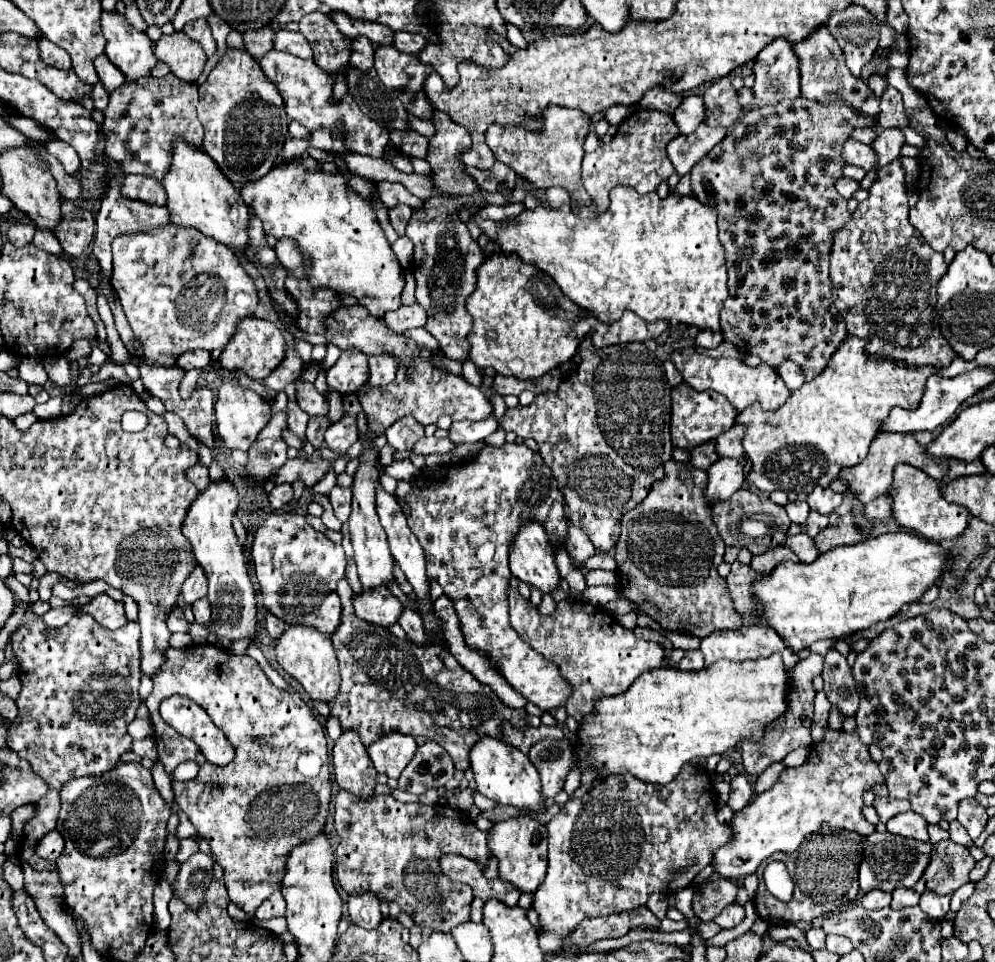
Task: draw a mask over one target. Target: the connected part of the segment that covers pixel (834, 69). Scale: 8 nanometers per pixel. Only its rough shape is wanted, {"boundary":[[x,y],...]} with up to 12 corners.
{"boundary":[[825,26],[795,42],[801,96],[843,98],[877,116],[879,98],[845,66]]}

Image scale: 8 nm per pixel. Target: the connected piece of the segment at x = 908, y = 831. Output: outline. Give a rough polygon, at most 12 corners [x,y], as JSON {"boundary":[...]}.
{"boundary":[[913,810],[891,818],[887,830],[929,840],[927,822]]}

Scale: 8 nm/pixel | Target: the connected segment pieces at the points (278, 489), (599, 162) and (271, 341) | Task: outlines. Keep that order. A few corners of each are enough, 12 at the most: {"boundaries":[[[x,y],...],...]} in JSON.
{"boundaries":[[[291,484],[269,492],[269,506],[281,510],[293,496]],[[635,110],[611,142],[583,156],[583,186],[597,204],[633,186],[653,192],[675,170],[671,114]],[[243,318],[219,364],[263,380],[285,358],[269,320]]]}

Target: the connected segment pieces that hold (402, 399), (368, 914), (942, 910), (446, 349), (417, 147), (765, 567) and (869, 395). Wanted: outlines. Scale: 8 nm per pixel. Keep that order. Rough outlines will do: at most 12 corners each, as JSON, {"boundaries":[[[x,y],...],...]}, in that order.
{"boundaries":[[[427,362],[399,368],[357,396],[377,436],[413,416],[485,420],[489,400],[463,376]],[[349,894],[351,922],[367,930],[383,918],[375,894]],[[923,892],[919,906],[931,918],[943,920],[951,896]],[[431,198],[405,234],[415,298],[447,358],[465,336],[485,254],[457,198]],[[391,130],[403,154],[425,158],[427,138],[413,130]],[[785,546],[755,554],[751,568],[769,574],[785,560],[799,562]],[[849,334],[779,410],[755,402],[761,492],[829,488],[935,368],[873,358]]]}

